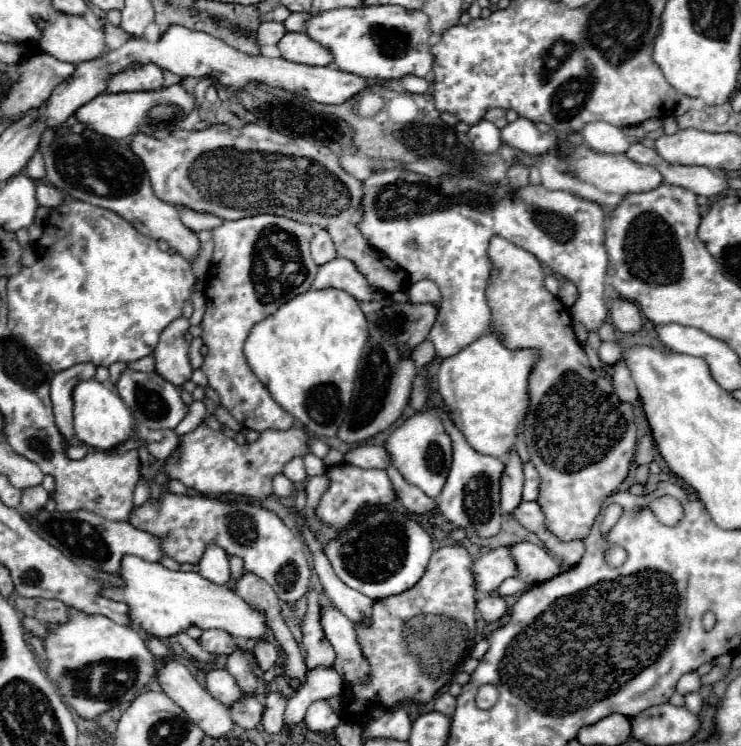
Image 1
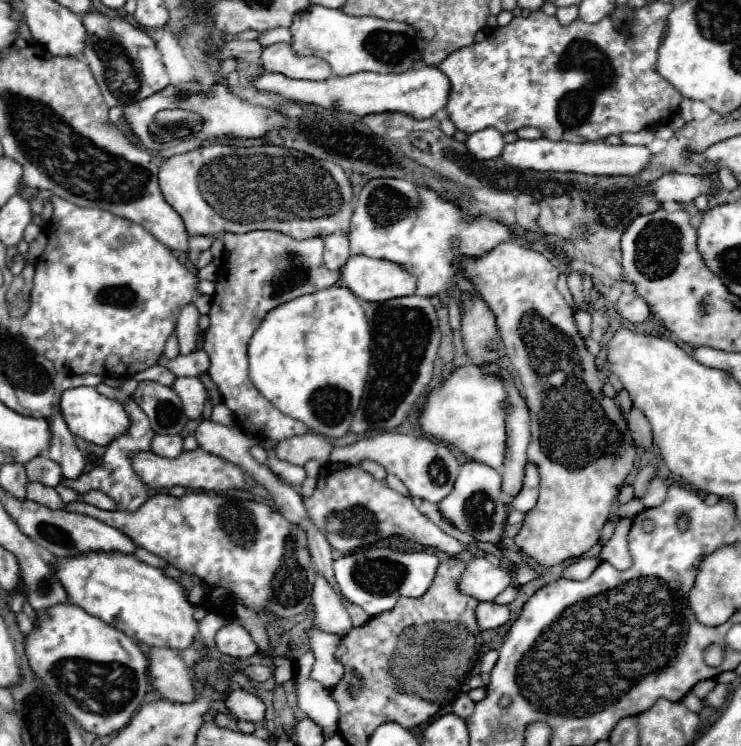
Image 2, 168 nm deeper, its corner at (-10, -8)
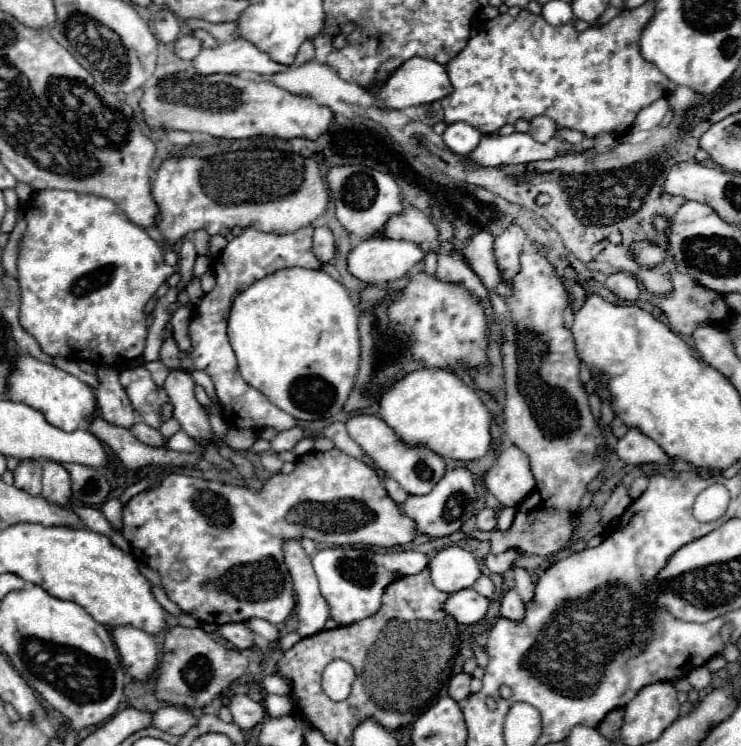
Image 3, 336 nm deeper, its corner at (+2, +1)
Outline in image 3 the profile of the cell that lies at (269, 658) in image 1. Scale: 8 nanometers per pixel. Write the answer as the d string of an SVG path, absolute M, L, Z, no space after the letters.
M174 626L164 638L164 656L156 678L156 698L160 702L182 704L188 708L204 708L246 670L248 658L238 650L228 650L226 646L214 642L202 628Z

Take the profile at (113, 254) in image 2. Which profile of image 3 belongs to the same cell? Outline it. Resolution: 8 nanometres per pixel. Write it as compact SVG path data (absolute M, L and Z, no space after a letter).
M40 190L26 208L28 230L20 242L18 282L22 290L20 326L34 336L40 348L56 358L112 364L142 356L146 342L146 304L156 290L176 272L164 262L164 248L144 228L132 224L126 214L106 198L64 190Z

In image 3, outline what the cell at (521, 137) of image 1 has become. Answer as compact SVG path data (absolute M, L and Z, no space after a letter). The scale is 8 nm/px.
M514 132L510 136L486 134L482 136L478 148L472 152L472 160L484 166L500 164L526 164L534 160L552 160L556 156L574 154L574 146L566 140L554 136L548 142L536 142L530 134Z

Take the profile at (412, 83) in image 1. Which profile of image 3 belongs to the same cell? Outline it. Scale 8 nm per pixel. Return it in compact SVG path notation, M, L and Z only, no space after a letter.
M414 56L406 60L402 66L398 66L384 82L374 82L370 88L366 88L370 96L374 98L374 104L378 108L388 108L388 110L404 110L410 106L420 106L426 102L436 102L442 100L452 92L452 84L448 80L448 74L442 64L434 60L426 60L420 56Z

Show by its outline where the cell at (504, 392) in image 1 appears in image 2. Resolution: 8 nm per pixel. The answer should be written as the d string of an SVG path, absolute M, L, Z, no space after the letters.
M496 365L458 367L446 381L428 393L418 415L418 429L424 435L432 435L438 441L454 445L466 457L498 469L504 463L506 443L504 401L506 387L498 377Z

